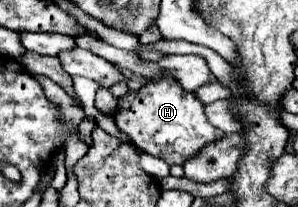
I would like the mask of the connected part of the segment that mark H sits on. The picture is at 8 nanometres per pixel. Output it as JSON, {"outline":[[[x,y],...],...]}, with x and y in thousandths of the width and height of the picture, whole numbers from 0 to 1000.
{"outline":[[[550,367],[537,386],[503,386],[463,444],[430,444],[423,464],[409,464],[389,599],[409,638],[423,638],[443,667],[450,705],[510,754],[544,763],[564,802],[584,792],[611,802],[631,763],[664,744],[664,725],[678,725],[691,696],[752,667],[745,628],[691,589],[678,493],[651,473],[651,454],[597,425],[597,406],[570,367]]]}

